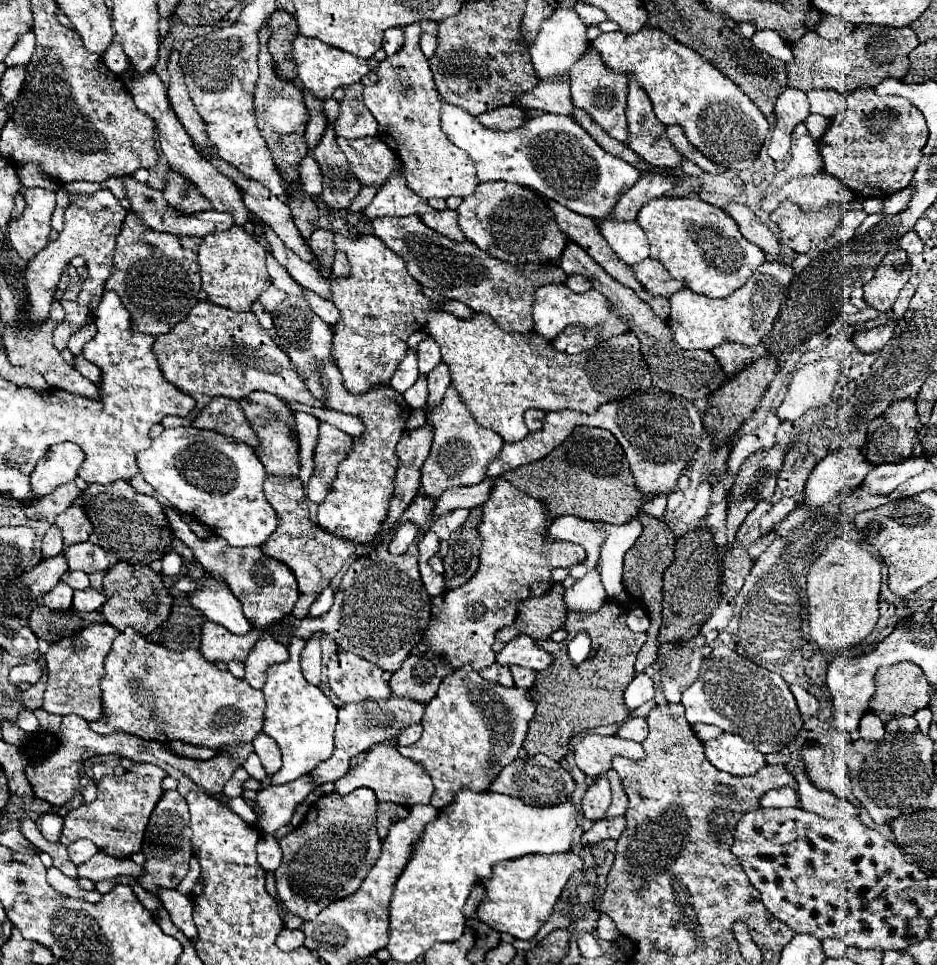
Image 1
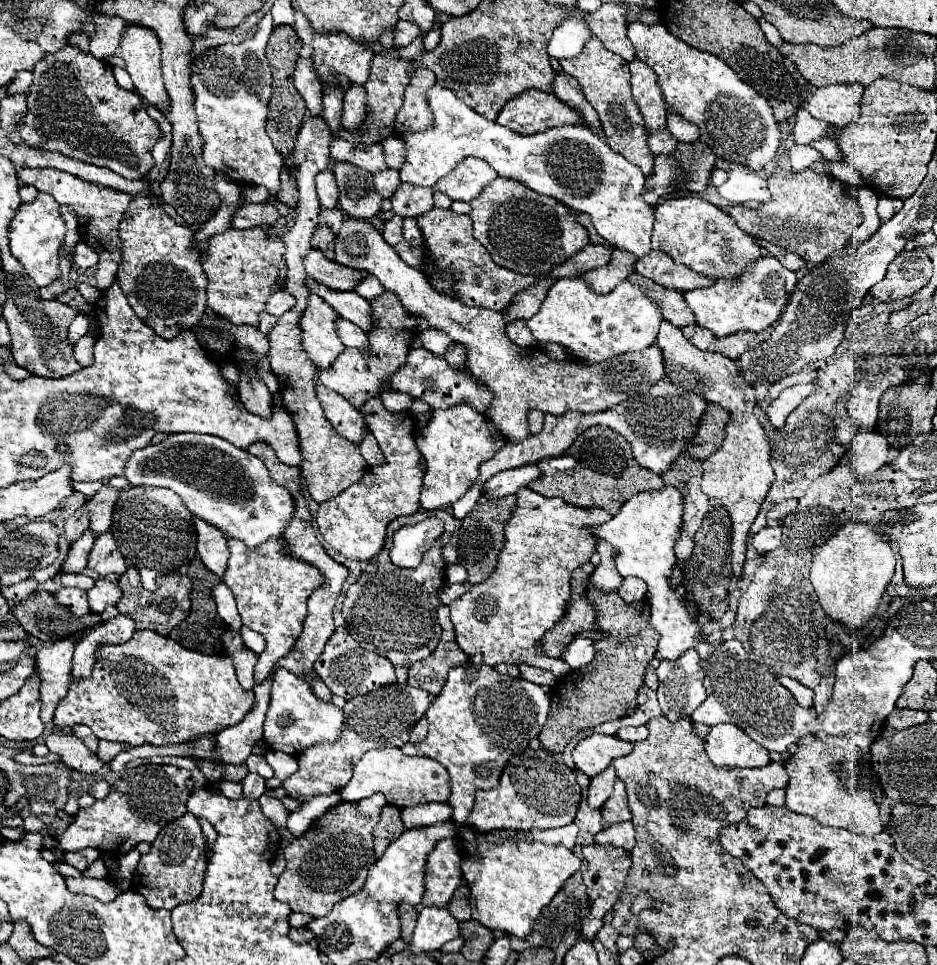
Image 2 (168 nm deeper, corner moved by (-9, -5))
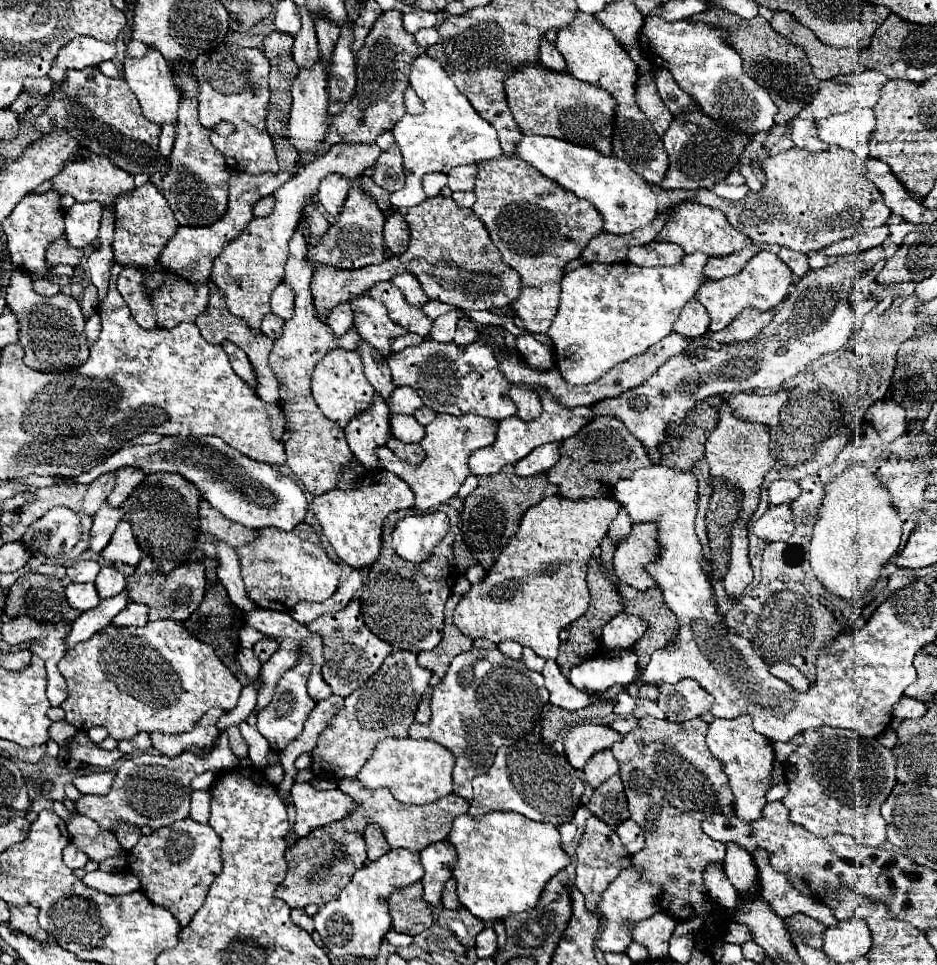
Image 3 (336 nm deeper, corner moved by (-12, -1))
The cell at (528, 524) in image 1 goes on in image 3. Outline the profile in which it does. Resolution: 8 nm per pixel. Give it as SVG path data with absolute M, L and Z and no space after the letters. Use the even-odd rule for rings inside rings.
M551 496L531 506L509 544L481 584L461 598L453 620L463 634L487 638L495 644L511 638L521 646L533 648L543 658L557 658L559 632L563 626L581 618L589 608L589 588L585 582L587 562L601 544L619 504L609 498L569 500Z

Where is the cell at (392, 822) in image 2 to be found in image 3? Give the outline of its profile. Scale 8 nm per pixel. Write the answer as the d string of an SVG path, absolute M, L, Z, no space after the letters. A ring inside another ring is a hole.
M369 824L365 828L363 838L365 838L365 844L367 844L367 858L369 860L377 860L377 858L381 858L383 854L387 854L391 850L387 846L385 838L383 838L383 832L377 826L373 826L373 824Z

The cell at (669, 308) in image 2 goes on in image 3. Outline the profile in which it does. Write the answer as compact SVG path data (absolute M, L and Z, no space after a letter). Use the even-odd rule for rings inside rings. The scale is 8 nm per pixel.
M691 300L683 314L679 316L679 322L675 322L675 332L679 332L685 338L701 338L709 328L709 314L703 304L697 300Z

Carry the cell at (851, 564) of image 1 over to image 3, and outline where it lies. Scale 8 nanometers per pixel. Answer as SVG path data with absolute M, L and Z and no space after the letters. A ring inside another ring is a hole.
M865 466L845 468L825 486L823 504L813 524L809 562L815 576L829 592L845 600L861 598L879 580L881 568L897 554L901 524L881 478Z

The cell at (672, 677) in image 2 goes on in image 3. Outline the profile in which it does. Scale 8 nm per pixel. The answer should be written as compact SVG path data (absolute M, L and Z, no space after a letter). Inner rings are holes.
M681 680L679 684L663 684L659 688L659 708L671 722L685 722L713 708L713 698L697 686L697 682Z

